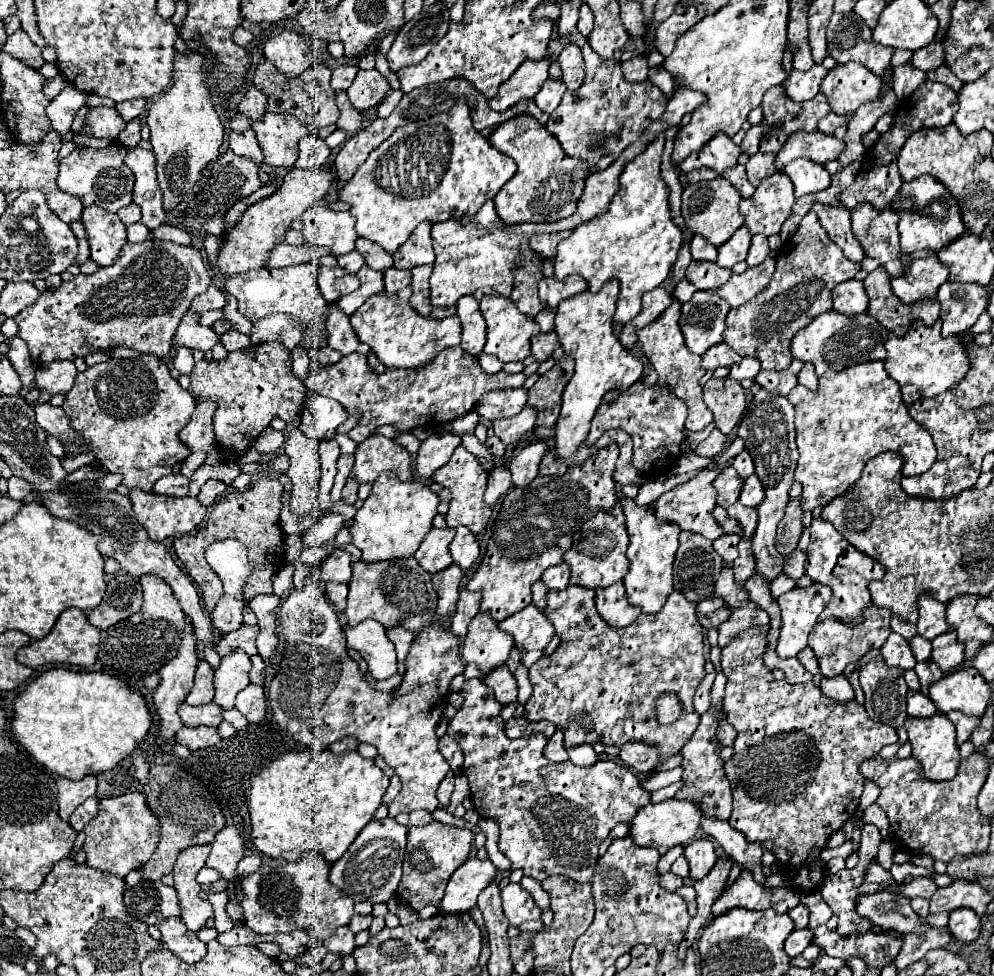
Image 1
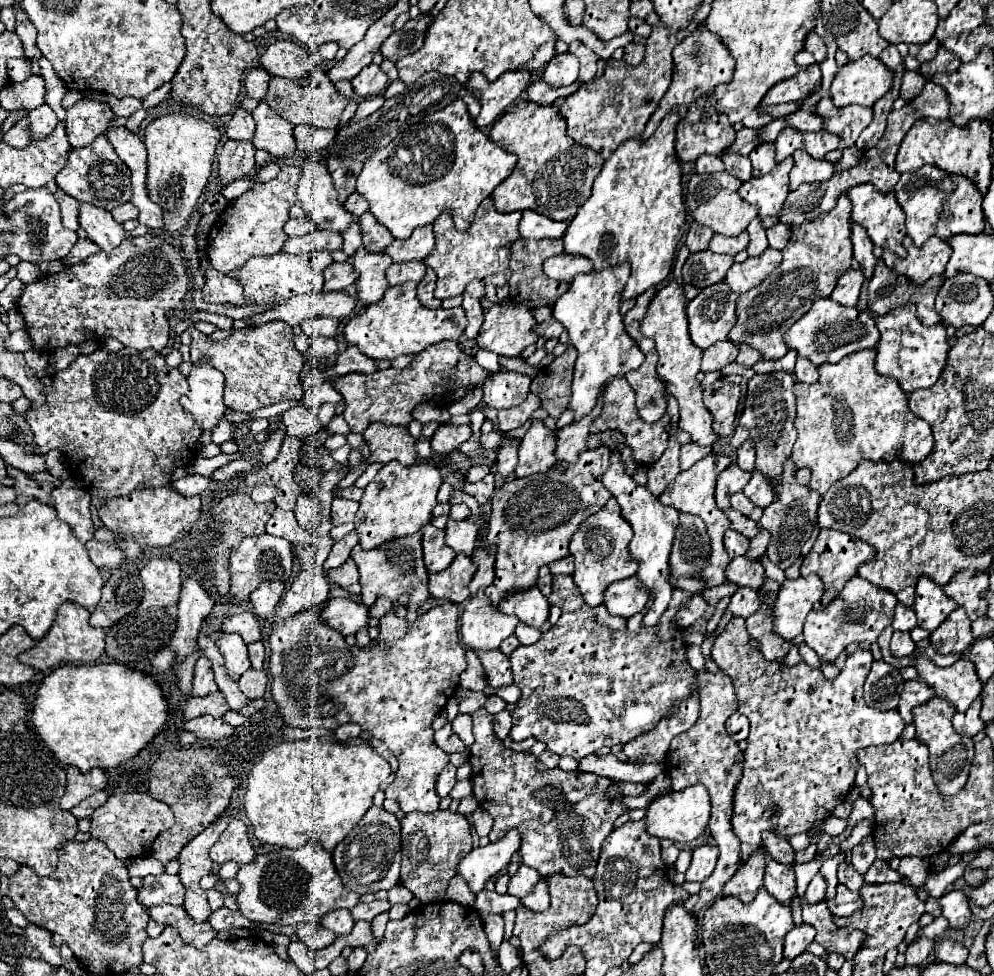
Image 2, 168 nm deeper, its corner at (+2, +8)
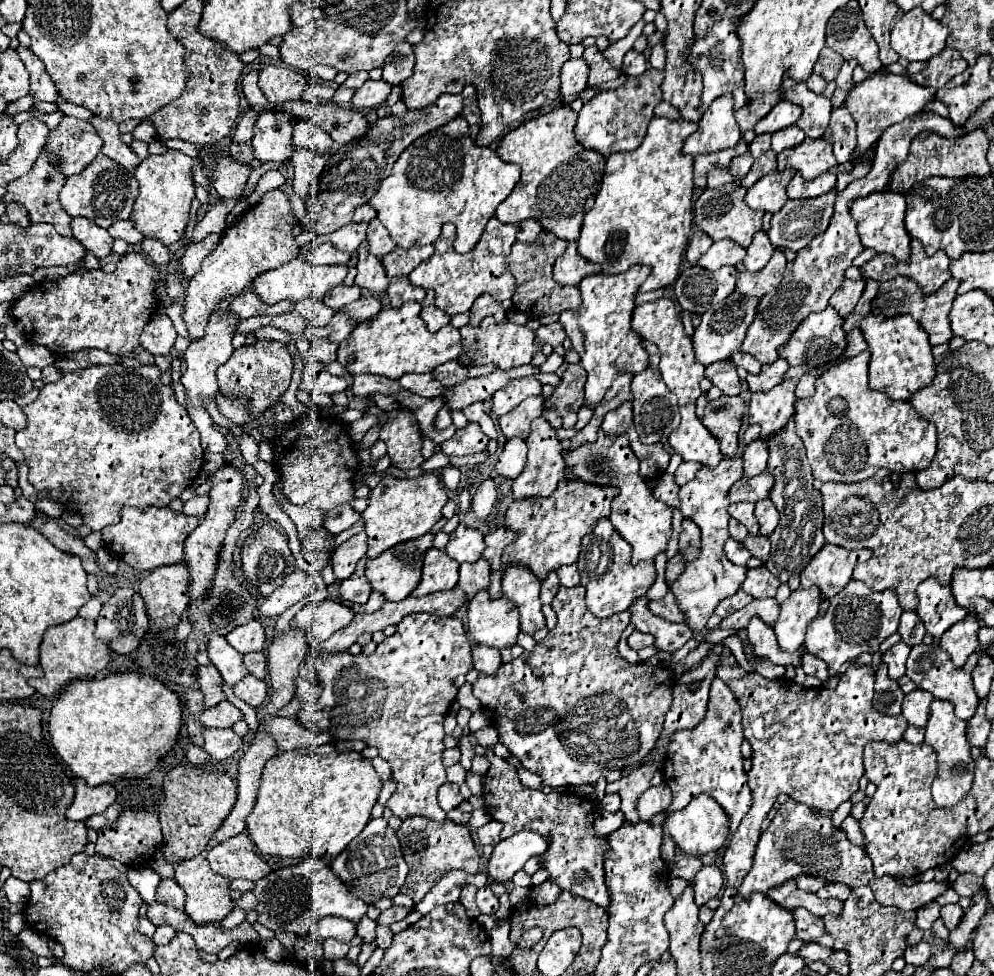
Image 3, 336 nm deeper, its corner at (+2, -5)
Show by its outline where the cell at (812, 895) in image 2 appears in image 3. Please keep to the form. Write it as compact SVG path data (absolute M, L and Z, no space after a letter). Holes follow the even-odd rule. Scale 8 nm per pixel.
M834 883L834 885L826 885L822 887L816 895L822 897L822 899L840 899L840 901L846 901L846 897L850 895L850 887L848 885L840 885L840 883Z

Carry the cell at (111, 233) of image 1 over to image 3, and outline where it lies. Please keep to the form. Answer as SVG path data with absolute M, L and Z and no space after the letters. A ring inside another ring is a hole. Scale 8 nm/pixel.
M76 217L70 223L72 235L76 241L80 241L90 253L94 253L98 259L108 257L112 253L112 237L106 229L98 227L94 221L86 217Z

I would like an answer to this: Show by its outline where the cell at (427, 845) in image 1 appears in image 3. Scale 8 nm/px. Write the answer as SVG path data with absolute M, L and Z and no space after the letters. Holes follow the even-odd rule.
M408 817L408 819L402 821L402 825L396 831L396 835L400 839L404 859L410 865L408 879L402 885L400 893L412 897L414 903L420 903L424 899L424 895L448 871L452 871L452 869L464 869L468 873L476 873L478 871L480 855L478 855L478 851L474 847L470 829L466 825L458 825L458 823L450 821L450 819L430 821L430 819L424 819L424 817Z

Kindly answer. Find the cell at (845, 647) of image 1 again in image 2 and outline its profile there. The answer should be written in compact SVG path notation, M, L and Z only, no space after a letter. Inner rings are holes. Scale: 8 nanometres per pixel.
M854 576L842 590L842 594L832 600L822 612L810 612L804 624L804 640L806 644L818 654L822 662L834 664L836 656L846 650L848 644L856 642L876 642L876 638L884 632L886 626L892 624L894 618L894 606L896 606L896 596L872 586L870 582L862 580L860 576Z

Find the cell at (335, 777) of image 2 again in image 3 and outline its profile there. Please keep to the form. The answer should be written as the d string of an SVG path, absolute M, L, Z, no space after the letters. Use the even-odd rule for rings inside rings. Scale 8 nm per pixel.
M332 745L318 749L284 751L272 757L262 773L262 787L254 811L246 819L246 833L262 855L278 857L320 857L330 863L342 849L360 835L370 821L370 811L378 799L382 781L372 763L356 751L336 751Z

